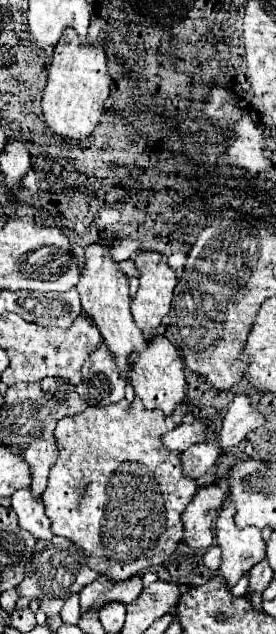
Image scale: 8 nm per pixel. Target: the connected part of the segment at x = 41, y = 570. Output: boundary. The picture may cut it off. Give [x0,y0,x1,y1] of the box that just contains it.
[17,537,101,615]

